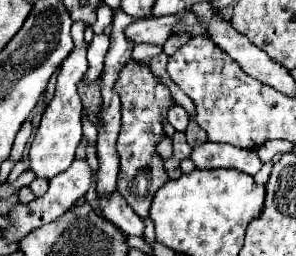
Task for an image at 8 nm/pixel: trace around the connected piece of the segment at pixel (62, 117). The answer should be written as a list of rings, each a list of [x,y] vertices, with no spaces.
[[[74,22],[72,26],[72,38],[74,42],[74,50],[70,52],[70,56],[62,62],[58,80],[56,80],[56,92],[54,98],[50,100],[50,104],[46,106],[44,114],[42,114],[42,122],[36,130],[36,136],[32,140],[30,146],[30,168],[38,178],[54,178],[56,174],[64,172],[66,168],[70,168],[70,164],[74,162],[74,154],[76,148],[82,140],[82,124],[80,124],[80,116],[82,116],[82,100],[78,96],[78,88],[76,84],[82,80],[82,76],[88,70],[88,62],[86,62],[86,42],[84,42],[84,22]]]

